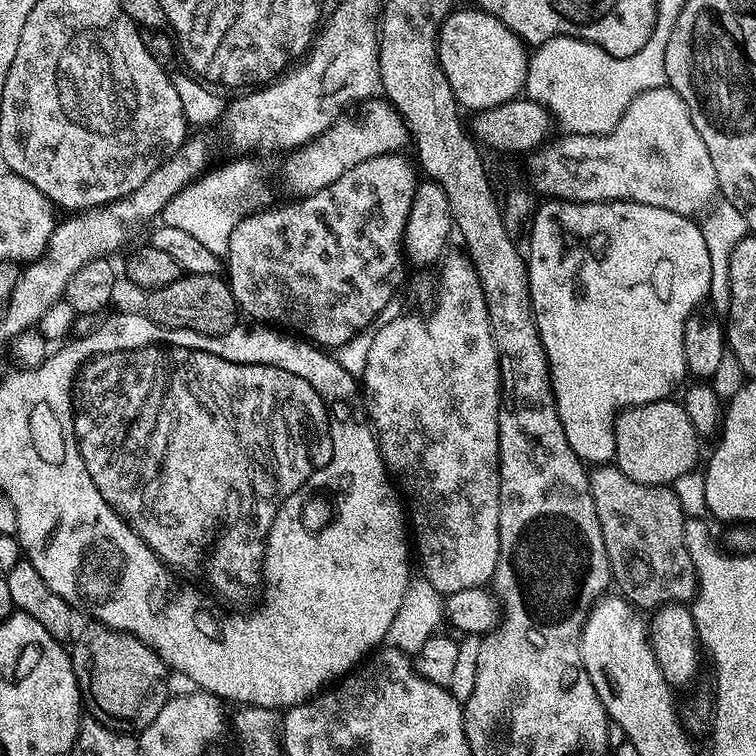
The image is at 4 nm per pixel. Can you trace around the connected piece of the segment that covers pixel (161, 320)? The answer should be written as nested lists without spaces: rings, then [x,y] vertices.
[[[182,274],[178,282],[170,282],[170,286],[153,288],[147,296],[147,316],[164,328],[181,328],[191,332],[201,332],[203,336],[221,336],[222,333],[237,327],[238,324],[236,299],[227,279],[220,274],[210,276]]]

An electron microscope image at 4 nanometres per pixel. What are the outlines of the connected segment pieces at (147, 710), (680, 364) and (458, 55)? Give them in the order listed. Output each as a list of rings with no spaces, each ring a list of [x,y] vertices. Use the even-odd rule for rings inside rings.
[[[99,622],[89,625],[89,628],[84,628],[81,632],[79,629],[70,648],[72,669],[76,675],[76,684],[80,688],[83,707],[98,723],[105,724],[114,731],[139,734],[146,726],[150,726],[150,722],[154,722],[154,718],[158,718],[158,710],[162,710],[162,706],[170,698],[170,669],[162,657],[150,646],[142,643],[138,637],[128,632],[120,632],[116,628],[107,628]]]
[[[548,198],[545,204],[535,209],[531,215],[530,227],[526,232],[526,263],[528,265],[528,285],[532,299],[532,313],[536,319],[536,329],[540,335],[542,346],[546,350],[548,372],[552,376],[552,393],[556,399],[558,418],[562,422],[562,430],[566,430],[566,442],[570,442],[570,450],[578,454],[578,458],[588,466],[608,466],[616,458],[616,417],[629,406],[652,404],[656,400],[666,400],[673,395],[676,387],[681,387],[680,379],[686,376],[684,366],[684,347],[682,334],[684,323],[693,315],[696,303],[708,296],[710,286],[710,250],[706,250],[704,229],[695,219],[679,216],[670,210],[662,210],[658,206],[635,204],[629,200],[610,200],[602,204],[580,204],[576,200],[559,200]]]
[[[460,6],[449,12],[438,29],[438,47],[440,65],[461,109],[472,108],[478,113],[515,100],[524,92],[529,58],[526,45],[488,12],[475,6]]]

